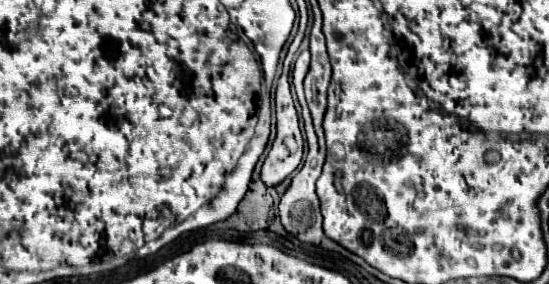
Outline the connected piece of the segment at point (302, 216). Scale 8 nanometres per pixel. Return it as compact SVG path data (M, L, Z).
M305 121L305 135L307 135L307 145L309 145L307 159L305 159L303 167L295 173L295 177L293 177L291 185L287 187L287 191L283 193L281 203L279 203L279 215L281 215L283 227L285 227L293 237L297 237L299 241L307 241L307 243L319 245L319 247L323 247L323 249L335 251L335 249L337 249L337 243L331 241L331 239L323 233L321 201L317 199L317 193L315 193L315 183L317 183L317 179L321 177L321 167L323 167L323 163L325 163L325 151L321 151L319 137L317 137L317 133L315 133L311 121Z

